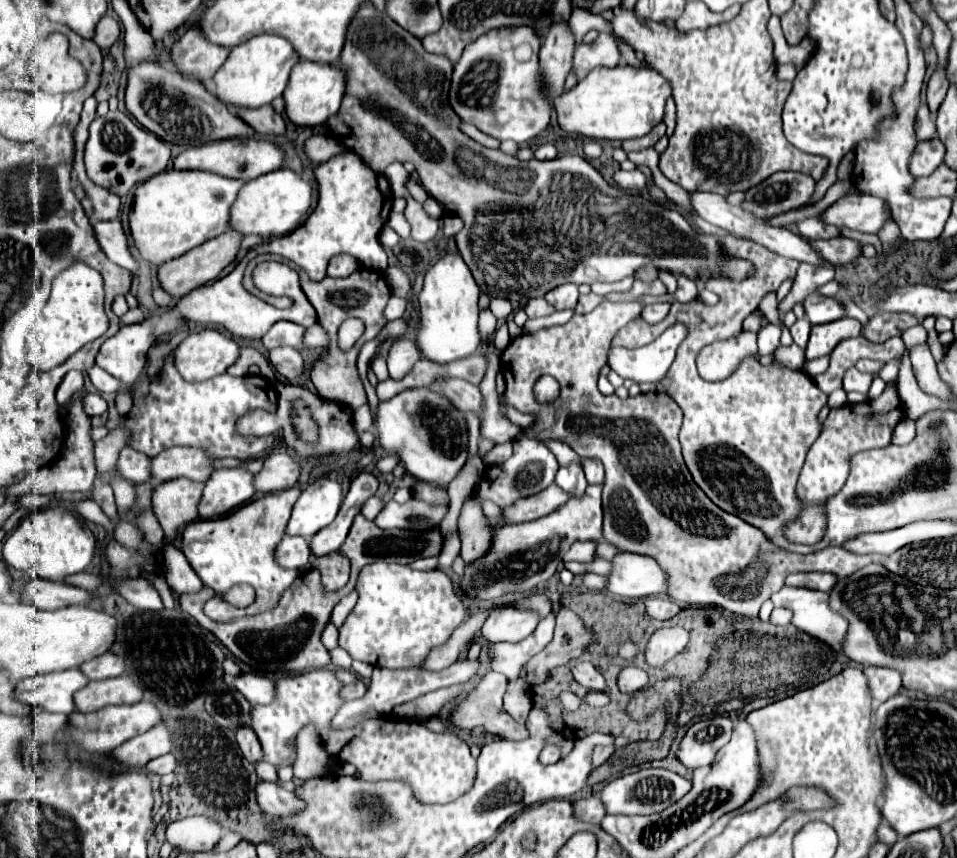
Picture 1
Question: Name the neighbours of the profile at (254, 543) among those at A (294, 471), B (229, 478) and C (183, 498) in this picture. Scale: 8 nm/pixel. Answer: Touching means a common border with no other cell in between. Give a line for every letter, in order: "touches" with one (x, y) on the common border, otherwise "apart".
A: touches (278, 490)
B: touches (228, 512)
C: touches (189, 522)

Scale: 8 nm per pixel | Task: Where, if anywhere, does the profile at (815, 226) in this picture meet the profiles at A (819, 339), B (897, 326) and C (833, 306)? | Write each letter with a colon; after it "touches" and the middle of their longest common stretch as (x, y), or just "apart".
A: apart
B: apart
C: apart

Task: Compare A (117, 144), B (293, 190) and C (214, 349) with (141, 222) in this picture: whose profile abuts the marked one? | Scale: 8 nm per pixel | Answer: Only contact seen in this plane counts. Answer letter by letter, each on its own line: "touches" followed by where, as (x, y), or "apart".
A: touches (149, 178)
B: touches (233, 204)
C: apart

